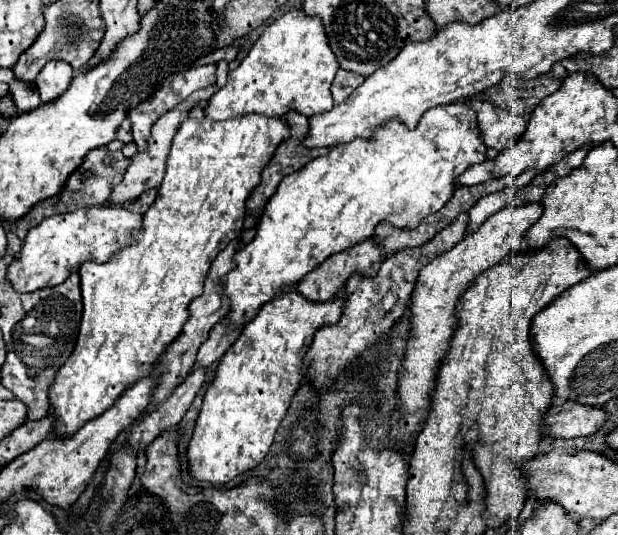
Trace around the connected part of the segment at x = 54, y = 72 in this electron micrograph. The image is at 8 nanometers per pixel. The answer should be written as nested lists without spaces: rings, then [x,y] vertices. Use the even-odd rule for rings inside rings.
[[[49,60],[41,72],[35,78],[35,88],[41,94],[43,102],[55,100],[69,84],[73,78],[73,68],[69,68],[67,62],[63,60]]]

